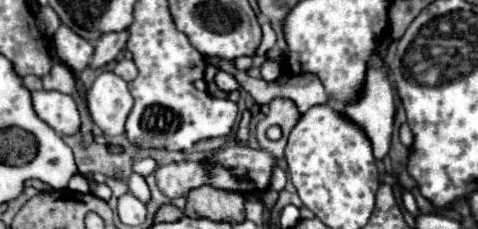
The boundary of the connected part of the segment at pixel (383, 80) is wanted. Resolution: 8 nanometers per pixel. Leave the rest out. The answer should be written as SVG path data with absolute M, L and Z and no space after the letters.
M371 69L373 73L373 91L367 91L365 97L353 105L345 107L345 115L363 127L365 135L373 143L376 160L382 160L391 143L393 133L393 89L385 73Z

